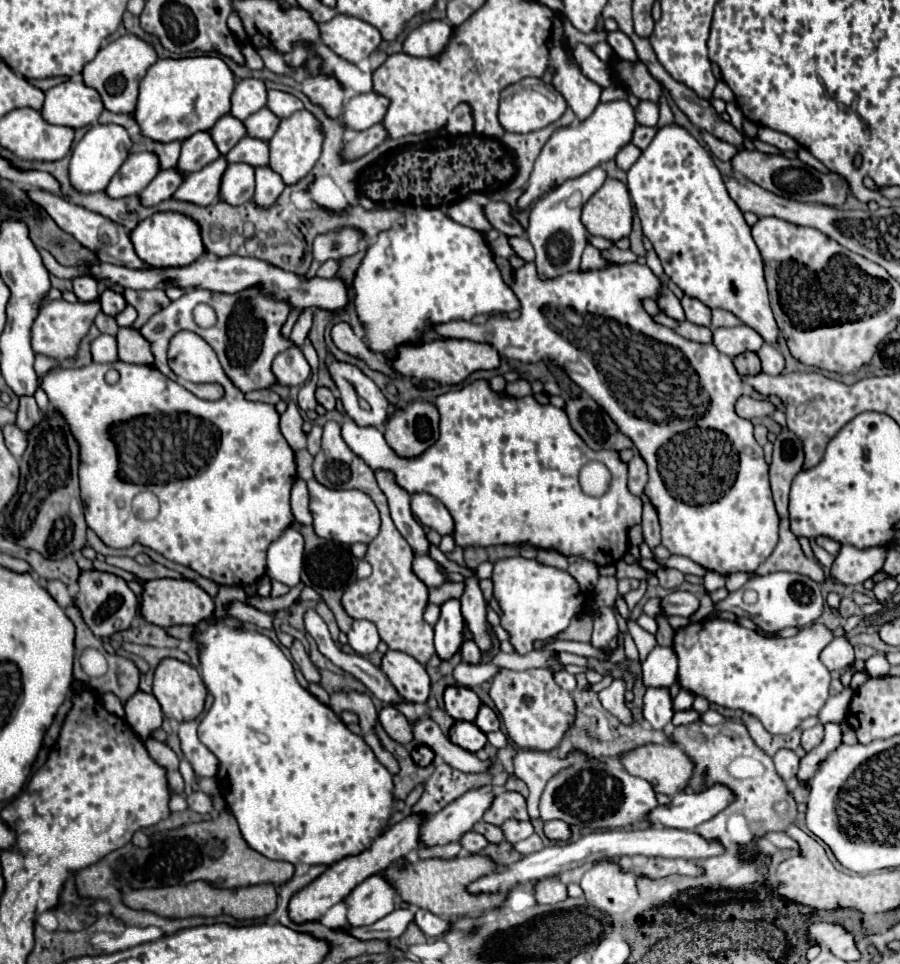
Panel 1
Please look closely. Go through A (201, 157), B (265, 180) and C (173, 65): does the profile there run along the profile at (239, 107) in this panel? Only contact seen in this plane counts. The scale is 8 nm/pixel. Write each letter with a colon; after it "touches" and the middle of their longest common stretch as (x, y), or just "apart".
A: apart
B: apart
C: touches (231, 97)

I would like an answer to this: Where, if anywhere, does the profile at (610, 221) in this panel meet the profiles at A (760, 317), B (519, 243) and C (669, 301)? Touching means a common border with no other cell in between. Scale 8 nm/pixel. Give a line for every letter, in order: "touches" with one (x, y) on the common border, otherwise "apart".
A: touches (629, 194)
B: apart
C: apart

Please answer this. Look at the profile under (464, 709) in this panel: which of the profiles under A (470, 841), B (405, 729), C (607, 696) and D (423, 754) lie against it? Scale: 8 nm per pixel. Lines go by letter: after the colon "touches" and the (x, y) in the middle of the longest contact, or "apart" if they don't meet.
A: apart
B: apart
C: apart
D: apart

